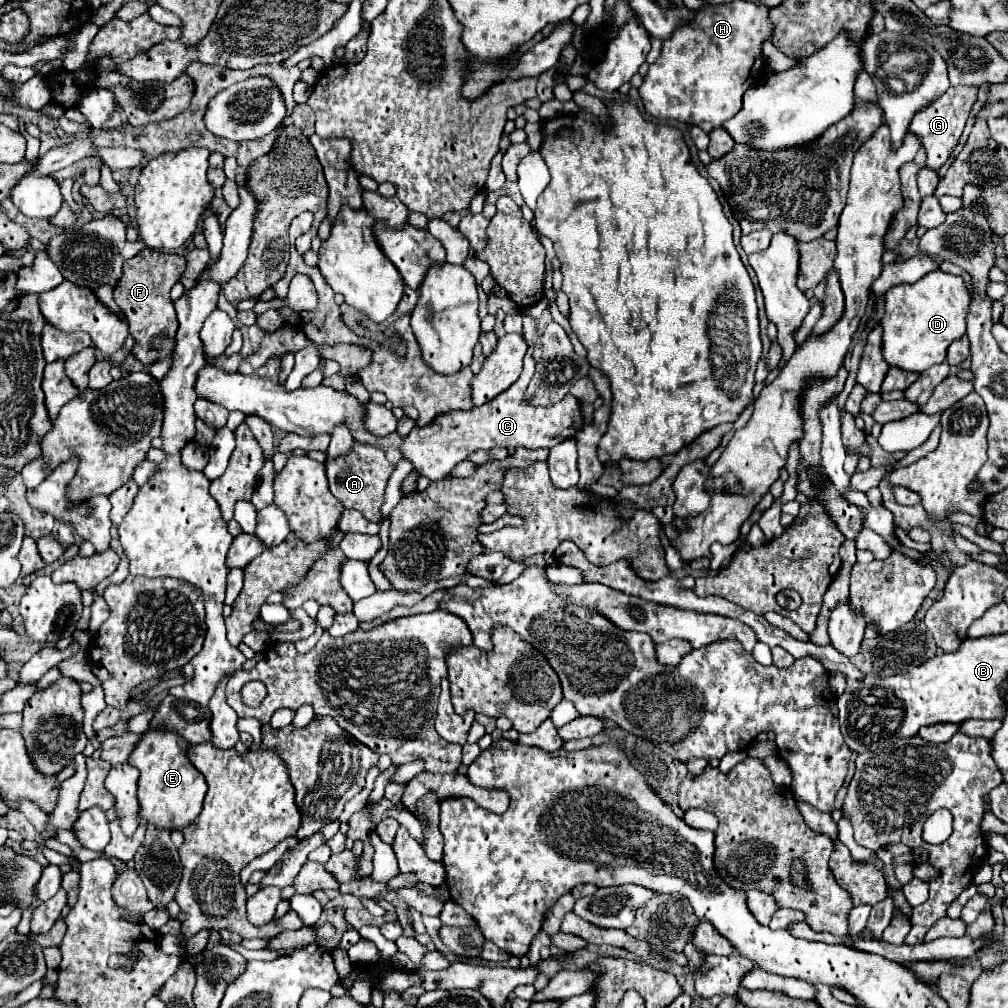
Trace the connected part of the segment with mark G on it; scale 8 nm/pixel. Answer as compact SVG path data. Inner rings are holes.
M958 85L958 87L950 87L942 97L934 99L930 105L926 105L924 109L920 109L914 117L912 117L912 123L910 123L910 131L916 133L922 143L924 143L924 149L928 153L928 161L926 161L926 167L930 169L940 169L952 149L956 147L964 127L966 127L966 121L968 121L968 115L974 107L978 99L978 87L976 85Z

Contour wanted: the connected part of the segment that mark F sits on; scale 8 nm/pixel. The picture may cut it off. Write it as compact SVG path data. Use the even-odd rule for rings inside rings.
M142 249L136 257L124 261L124 273L116 283L114 299L126 315L130 323L130 335L136 341L132 353L144 367L150 367L158 359L170 359L174 353L178 319L170 299L170 289L176 281L180 281L184 267L186 259L182 255L160 253L154 249Z

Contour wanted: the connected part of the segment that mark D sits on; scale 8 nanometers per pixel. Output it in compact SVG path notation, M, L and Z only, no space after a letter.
M932 271L916 283L902 283L886 291L884 327L884 357L892 367L906 371L926 371L946 359L946 349L952 341L966 335L966 309L970 291L962 277Z

